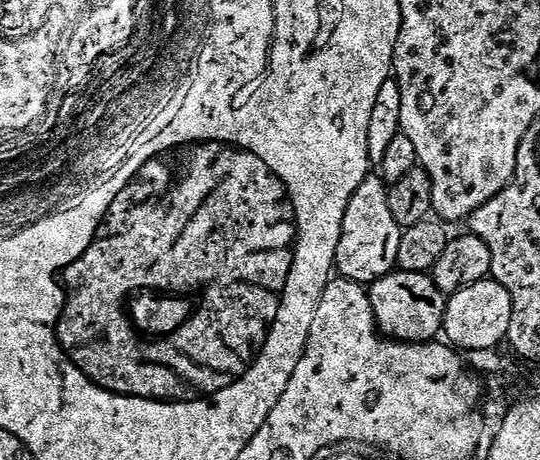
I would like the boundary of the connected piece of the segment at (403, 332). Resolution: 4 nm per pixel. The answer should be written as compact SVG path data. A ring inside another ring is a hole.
M398 270L376 279L368 290L374 319L385 337L399 342L428 342L443 333L447 295L434 283L429 273Z

